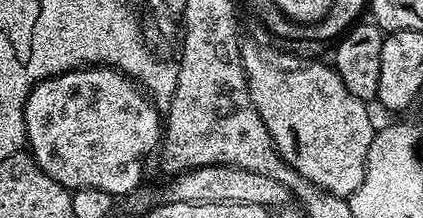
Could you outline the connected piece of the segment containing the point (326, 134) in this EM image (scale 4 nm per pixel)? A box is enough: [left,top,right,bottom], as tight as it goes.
[243,43,377,198]

